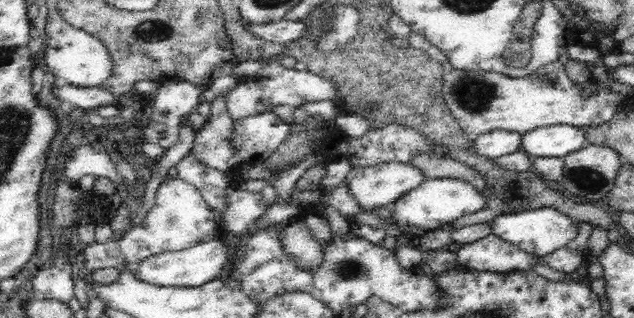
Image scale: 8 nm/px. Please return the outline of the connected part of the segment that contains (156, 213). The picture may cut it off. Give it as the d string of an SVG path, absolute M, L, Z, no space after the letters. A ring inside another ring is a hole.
M168 174L157 191L155 205L147 217L137 227L127 229L118 244L126 262L139 265L160 253L189 249L211 237L219 226L219 217L204 200L203 194L178 176Z

